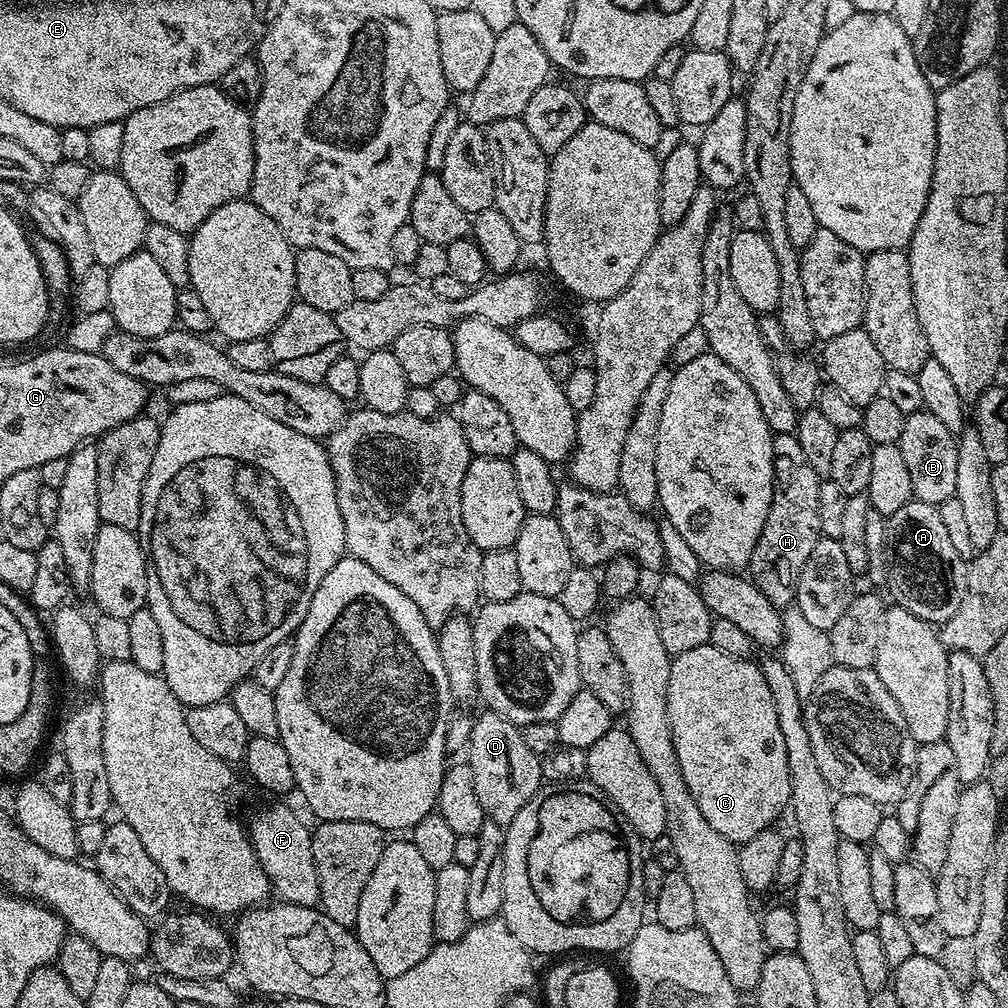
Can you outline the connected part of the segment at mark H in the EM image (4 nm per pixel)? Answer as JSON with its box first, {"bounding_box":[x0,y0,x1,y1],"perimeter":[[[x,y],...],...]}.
{"bounding_box":[747,434,822,610],"perimeter":[[[795,434],[772,437],[772,501],[762,526],[762,534],[754,546],[747,571],[750,579],[779,610],[793,603],[798,590],[799,575],[810,557],[810,550],[822,537],[819,522],[819,488],[821,479],[806,462],[804,451]]]}

